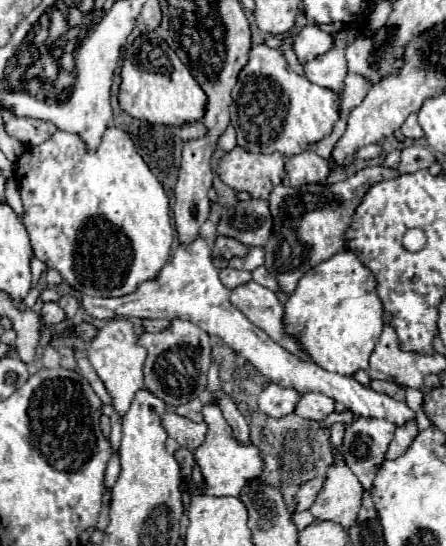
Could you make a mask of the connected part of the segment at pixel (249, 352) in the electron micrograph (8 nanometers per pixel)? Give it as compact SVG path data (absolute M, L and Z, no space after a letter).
M198 236L190 244L180 244L174 252L172 260L160 270L156 280L148 280L142 284L134 294L126 294L120 298L96 298L96 296L82 296L80 306L86 314L90 314L96 320L112 320L112 318L166 318L166 320L188 320L198 324L204 332L220 336L232 350L236 350L240 356L244 356L262 376L266 376L270 382L280 384L284 388L292 388L300 394L304 392L322 392L330 396L336 402L342 402L348 410L352 410L356 416L366 418L384 418L390 420L396 426L402 426L404 422L416 420L416 412L406 406L406 402L398 402L386 394L374 392L360 382L356 382L352 376L342 376L336 372L322 370L314 362L300 360L298 356L284 350L280 344L270 340L262 328L250 324L242 312L238 312L228 302L228 288L218 278L218 268L212 264L210 246L202 236Z

